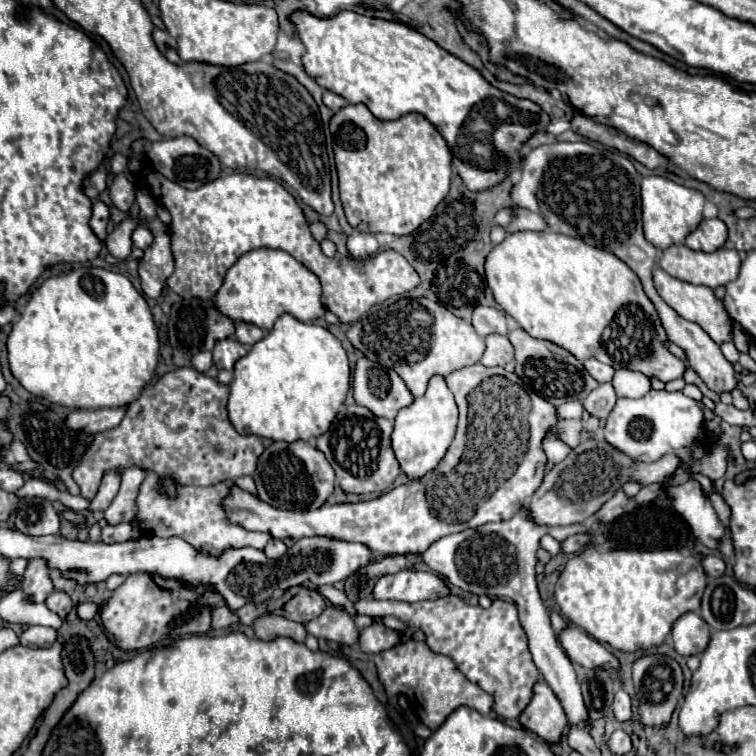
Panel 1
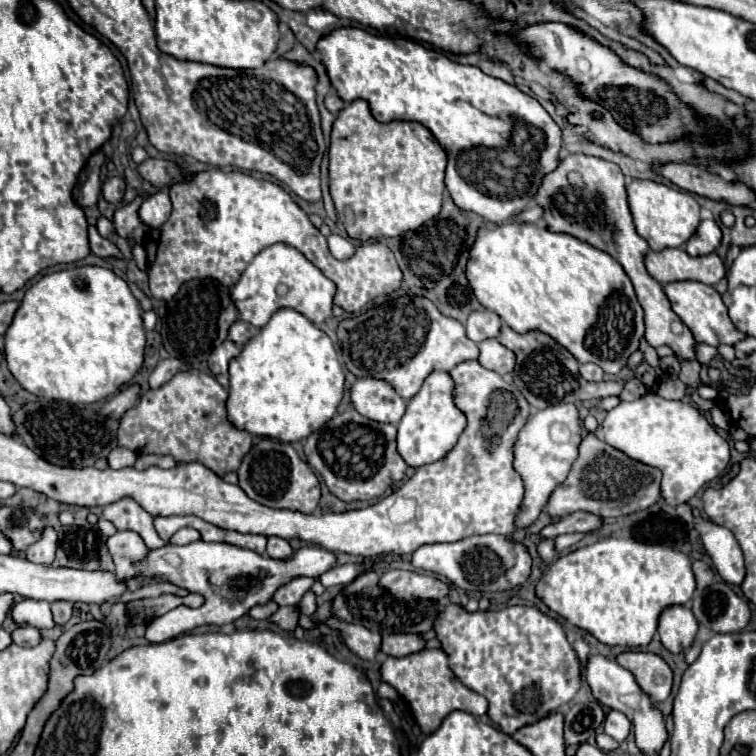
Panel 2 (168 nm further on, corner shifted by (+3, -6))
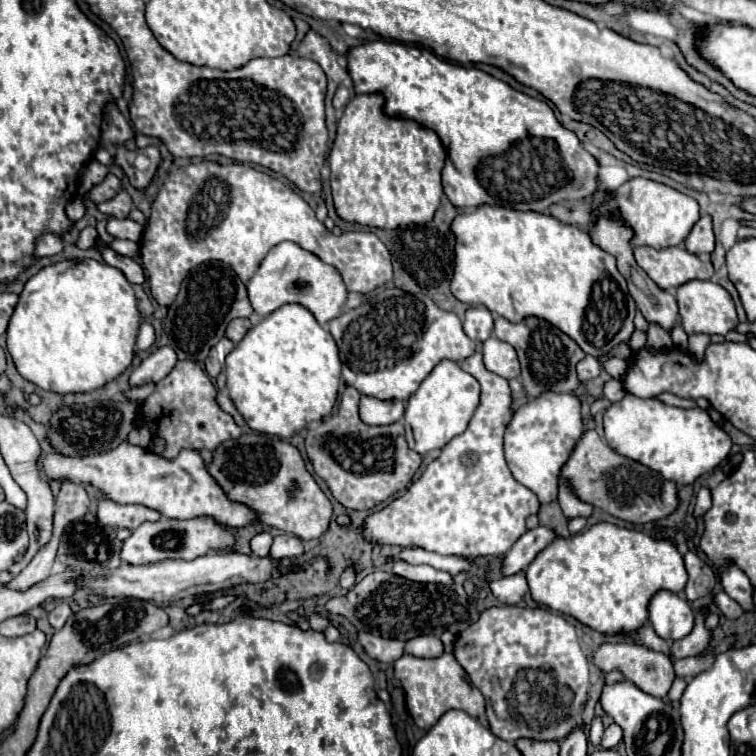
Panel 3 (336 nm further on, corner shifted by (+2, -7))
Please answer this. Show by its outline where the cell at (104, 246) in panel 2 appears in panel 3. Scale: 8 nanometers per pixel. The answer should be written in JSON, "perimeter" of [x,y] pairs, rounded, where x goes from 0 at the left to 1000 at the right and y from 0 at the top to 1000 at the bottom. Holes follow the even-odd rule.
{"perimeter":[[[136,321],[131,324],[131,332],[134,332],[136,345],[139,345],[142,351],[160,356],[160,358],[165,361],[165,366],[168,366],[173,374],[179,374],[179,377],[189,377],[189,372],[192,372],[192,361],[189,361],[189,353],[187,353],[179,343],[165,340],[165,337],[157,337],[157,335],[152,335],[149,329],[139,327]]]}

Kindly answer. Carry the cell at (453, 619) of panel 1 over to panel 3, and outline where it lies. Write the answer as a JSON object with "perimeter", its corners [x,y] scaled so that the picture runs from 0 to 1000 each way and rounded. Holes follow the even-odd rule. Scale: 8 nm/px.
{"perimeter":[[[647,803],[636,811],[631,824],[618,829],[602,845],[602,869],[620,890],[623,903],[639,914],[657,951],[673,954],[687,967],[681,978],[697,975],[710,980],[745,980],[763,964],[766,948],[771,946],[771,933],[776,927],[779,877],[766,856],[761,829],[742,813],[716,803]]]}

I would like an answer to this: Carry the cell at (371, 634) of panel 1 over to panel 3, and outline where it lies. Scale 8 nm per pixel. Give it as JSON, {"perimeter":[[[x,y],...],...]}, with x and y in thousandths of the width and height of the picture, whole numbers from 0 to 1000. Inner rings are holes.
{"perimeter":[[[557,840],[552,845],[544,845],[536,853],[536,861],[549,866],[549,869],[581,869],[586,864],[586,851],[581,843]]]}

